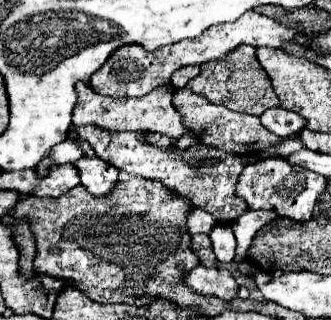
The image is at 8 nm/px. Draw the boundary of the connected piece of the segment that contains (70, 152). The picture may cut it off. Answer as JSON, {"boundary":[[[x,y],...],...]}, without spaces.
{"boundary":[[[68,138],[66,142],[60,142],[58,146],[54,146],[54,150],[50,150],[50,154],[46,154],[46,158],[36,166],[36,174],[46,174],[46,170],[50,170],[50,166],[74,162],[80,156],[82,156],[82,148],[78,146],[78,142],[72,142]]]}

